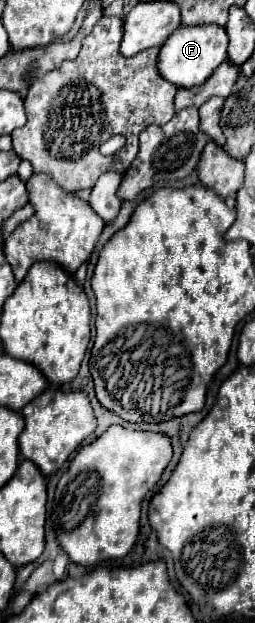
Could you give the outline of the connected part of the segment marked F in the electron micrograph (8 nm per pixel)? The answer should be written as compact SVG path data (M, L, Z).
M180 26L174 34L168 36L166 44L160 48L158 54L158 70L160 76L172 82L178 88L192 88L200 86L210 78L210 74L226 60L228 48L228 34L222 26Z

